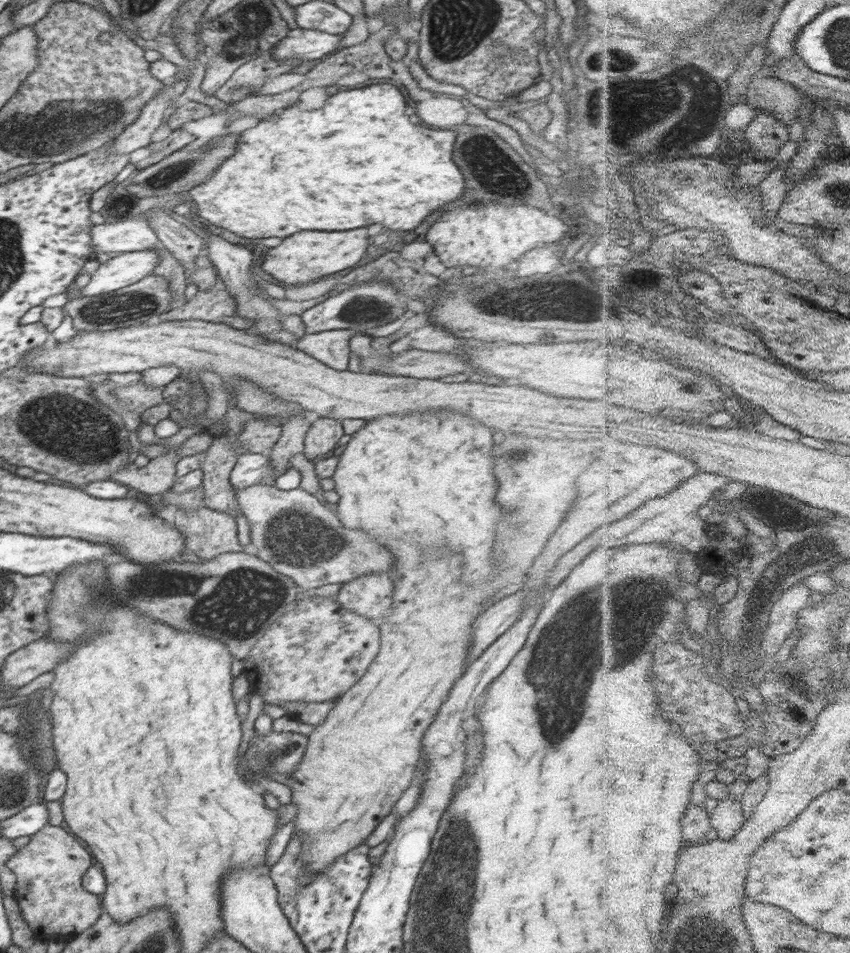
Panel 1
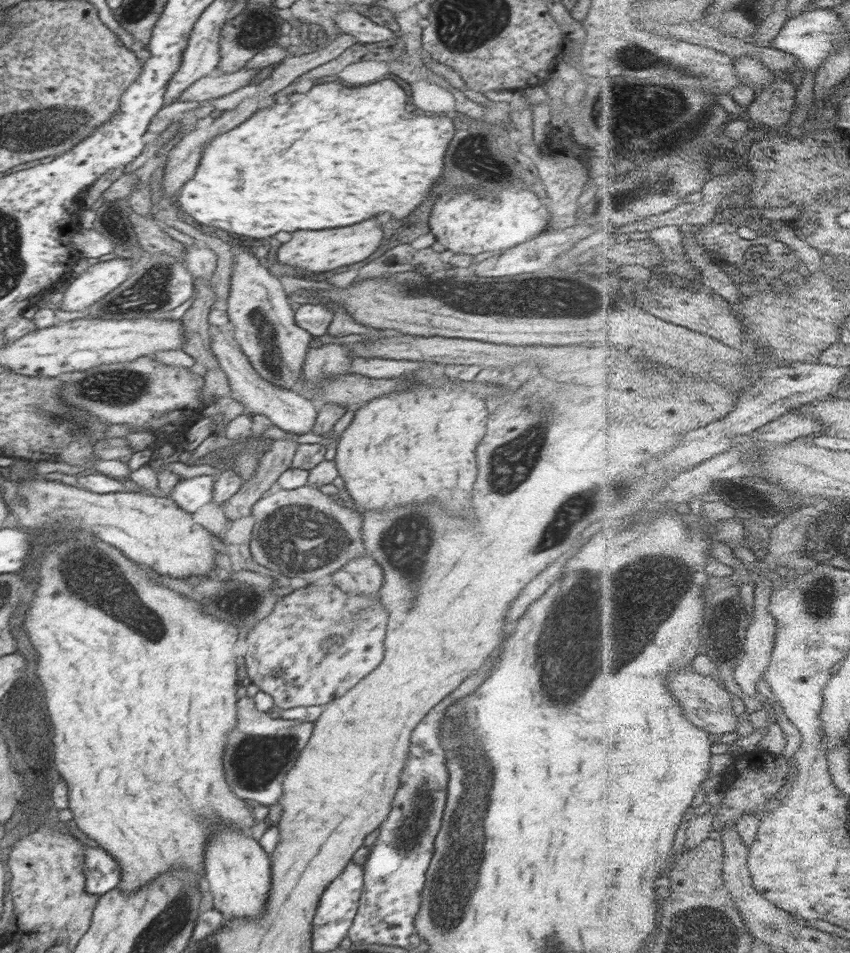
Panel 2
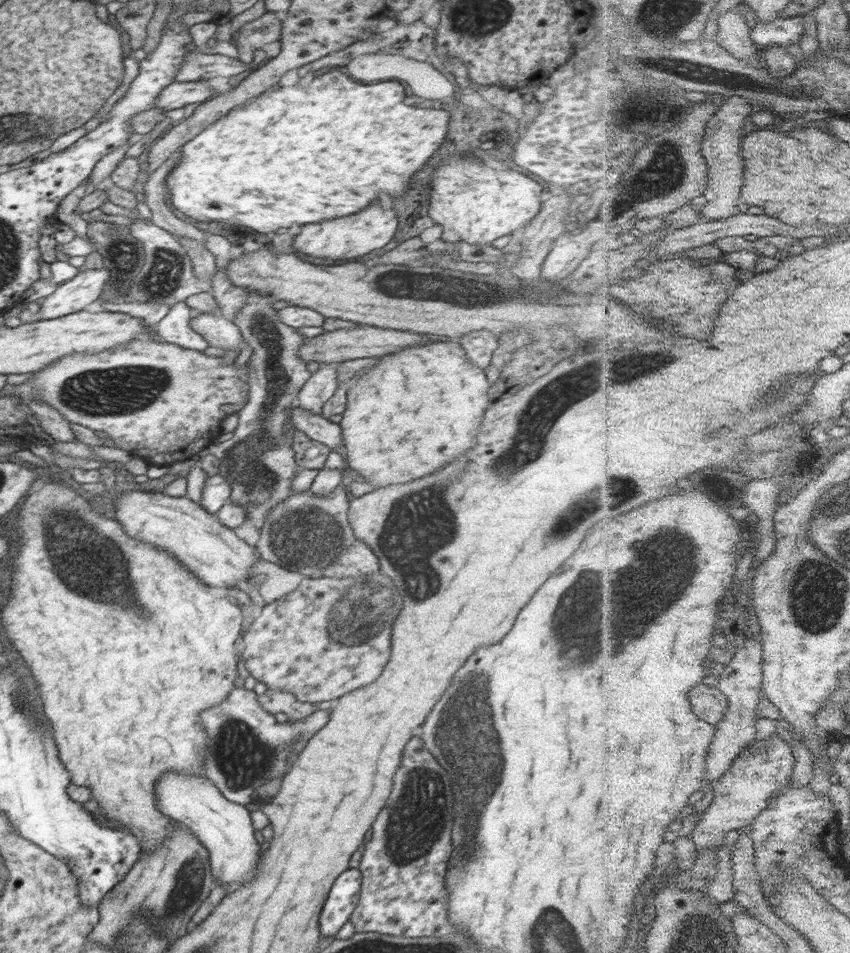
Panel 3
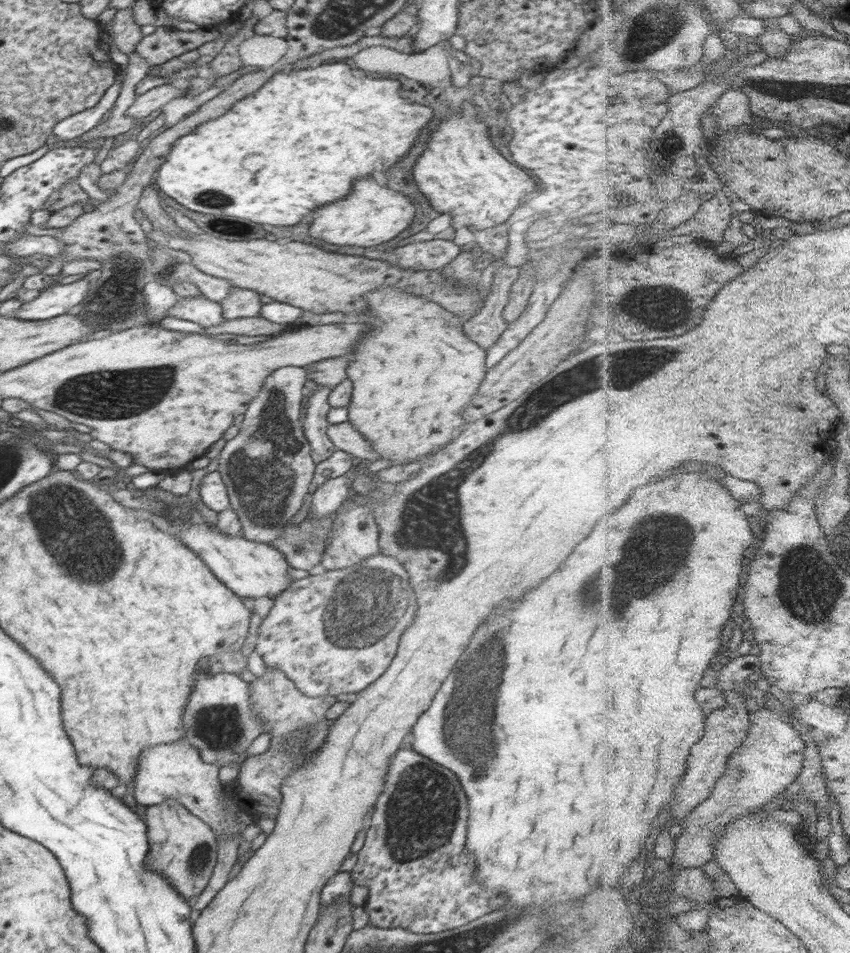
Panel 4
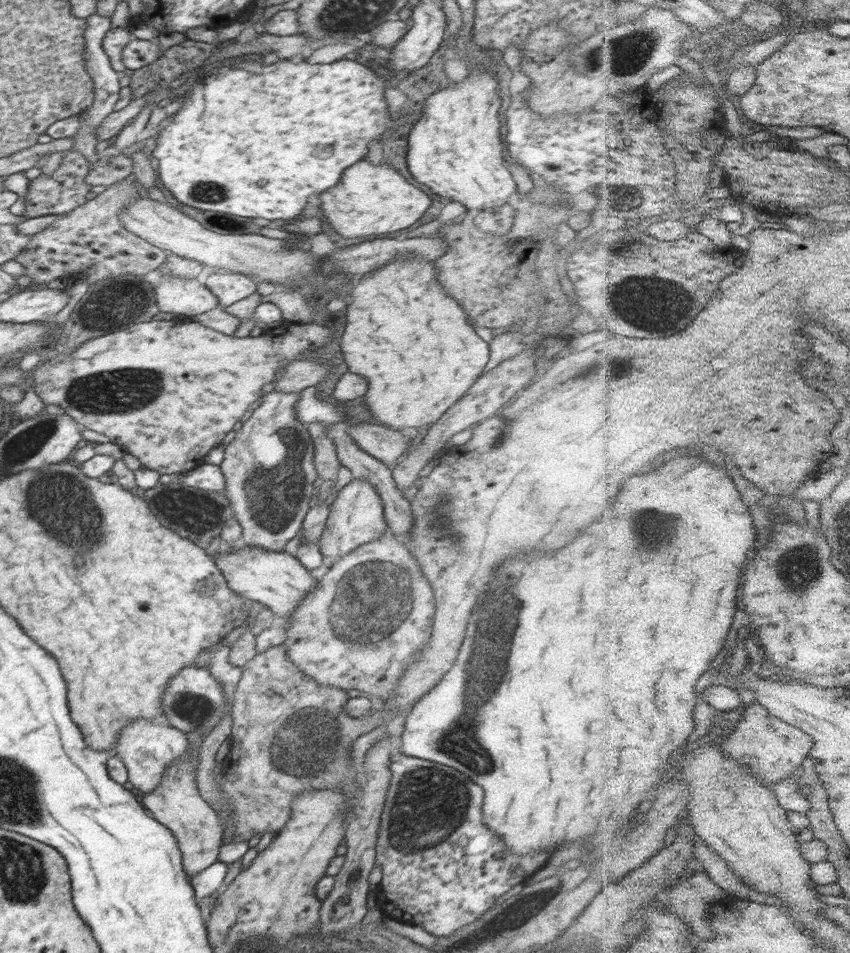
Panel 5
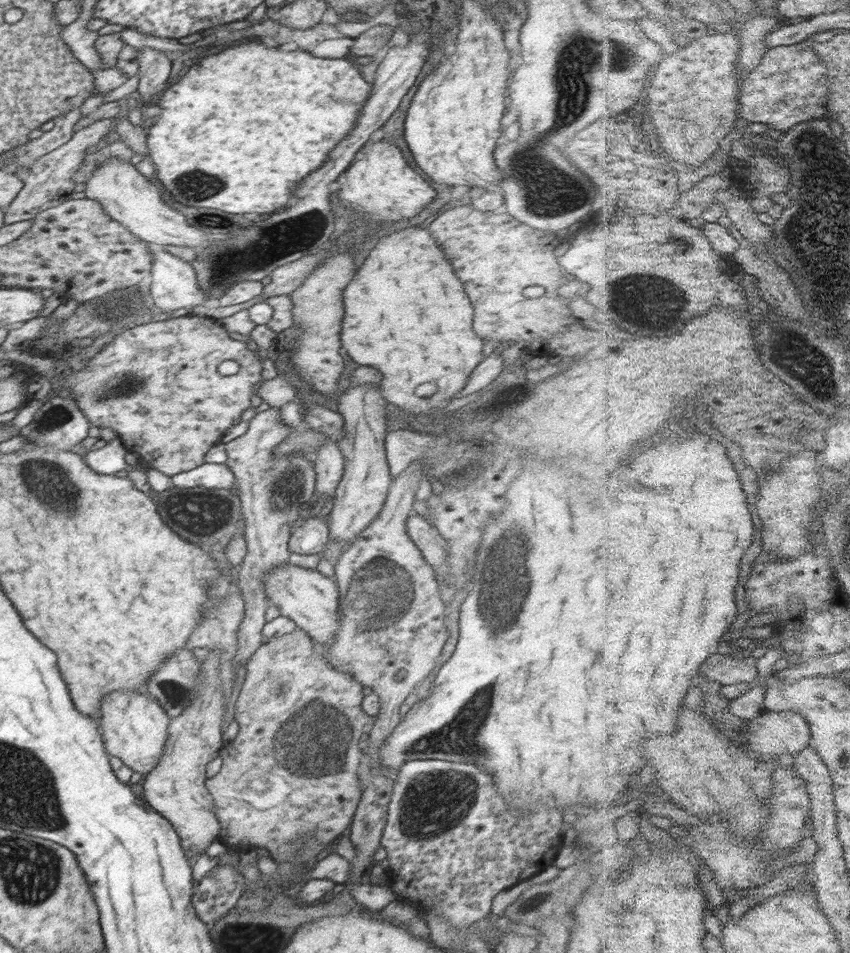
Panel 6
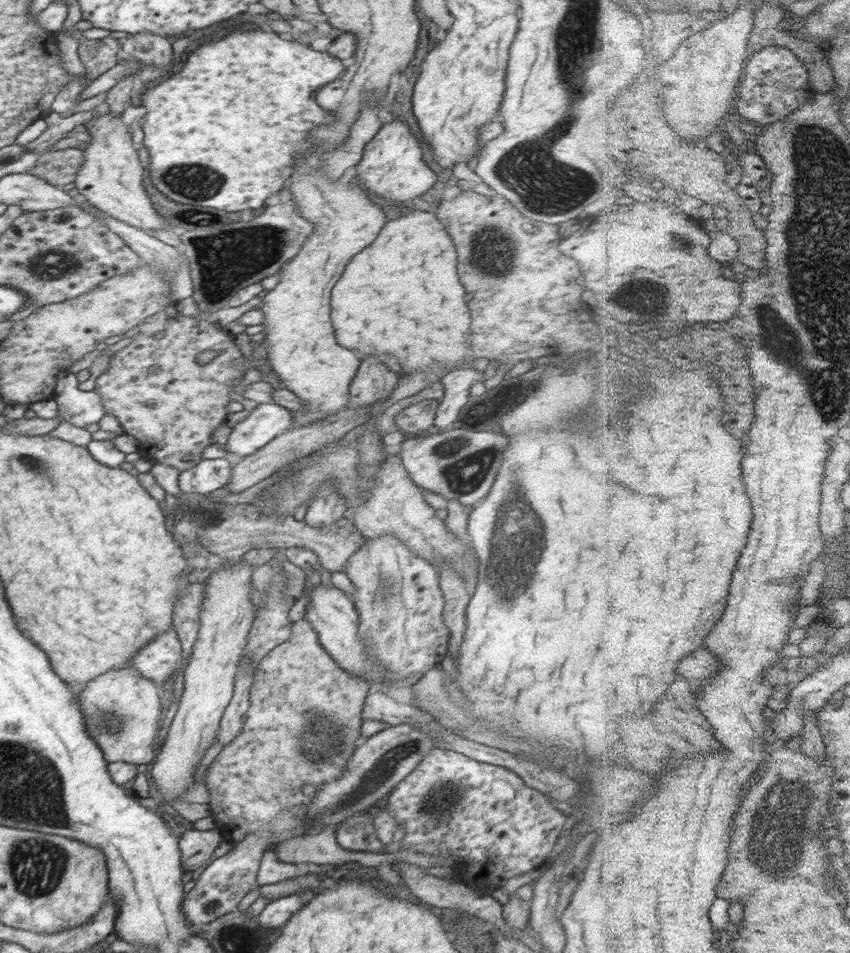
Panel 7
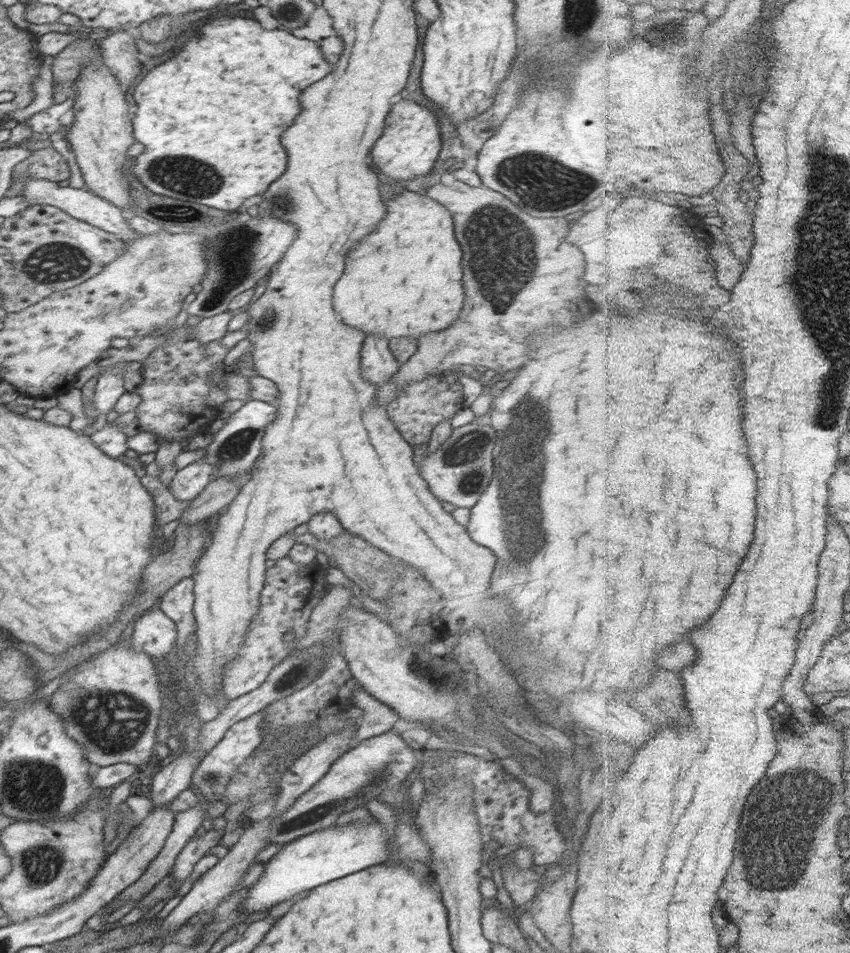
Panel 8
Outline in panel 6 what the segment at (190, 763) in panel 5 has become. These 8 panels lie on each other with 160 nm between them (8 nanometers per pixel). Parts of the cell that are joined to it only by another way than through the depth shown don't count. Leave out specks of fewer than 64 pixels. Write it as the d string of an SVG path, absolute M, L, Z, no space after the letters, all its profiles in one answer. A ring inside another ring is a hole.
M210 649L210 654L200 659L201 677L196 683L195 698L188 708L171 719L160 762L152 772L142 779L143 796L158 814L168 819L181 838L186 854L204 854L214 839L218 839L220 823L216 816L217 806L208 792L205 781L206 763L219 756L225 742L222 721L223 704L222 681L219 677L219 660L223 649Z

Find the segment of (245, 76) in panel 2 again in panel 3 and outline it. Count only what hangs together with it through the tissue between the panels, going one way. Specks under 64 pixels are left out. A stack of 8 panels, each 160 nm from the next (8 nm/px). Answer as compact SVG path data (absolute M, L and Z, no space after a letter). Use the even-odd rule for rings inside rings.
M208 80L176 82L169 84L160 94L155 108L166 111L174 108L197 105L213 98L217 93L208 85Z

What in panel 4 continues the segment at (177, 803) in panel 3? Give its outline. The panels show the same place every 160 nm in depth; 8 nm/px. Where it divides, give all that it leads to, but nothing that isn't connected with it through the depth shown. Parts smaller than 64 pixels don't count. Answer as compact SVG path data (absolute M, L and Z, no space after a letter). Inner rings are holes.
M186 739L147 746L138 758L135 784L131 791L138 803L148 807L162 804L167 799L174 799L176 803L180 803L194 816L203 820L212 829L217 840L223 834L231 832L240 832L242 838L241 831L245 828L247 819L240 810L231 811L221 801L223 791L222 782L218 779L219 764L206 764L199 755L199 750Z

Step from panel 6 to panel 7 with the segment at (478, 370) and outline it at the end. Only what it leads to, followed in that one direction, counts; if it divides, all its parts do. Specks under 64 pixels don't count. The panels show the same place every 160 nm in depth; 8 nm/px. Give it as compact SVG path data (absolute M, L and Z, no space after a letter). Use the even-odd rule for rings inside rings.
M473 368L456 369L444 374L445 396L438 405L434 425L443 431L450 430L464 404L470 401L470 387L485 380L484 372Z

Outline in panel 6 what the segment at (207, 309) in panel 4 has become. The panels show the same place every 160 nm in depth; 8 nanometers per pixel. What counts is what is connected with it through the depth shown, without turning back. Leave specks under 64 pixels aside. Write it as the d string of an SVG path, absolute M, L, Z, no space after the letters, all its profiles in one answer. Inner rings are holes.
M147 243L147 245L151 252L154 252L156 258L154 261L155 270L152 271L154 278L150 289L154 306L162 308L159 311L163 311L204 305L208 299L207 294L199 287L194 267L179 257L163 252L159 246L154 246L151 243Z

